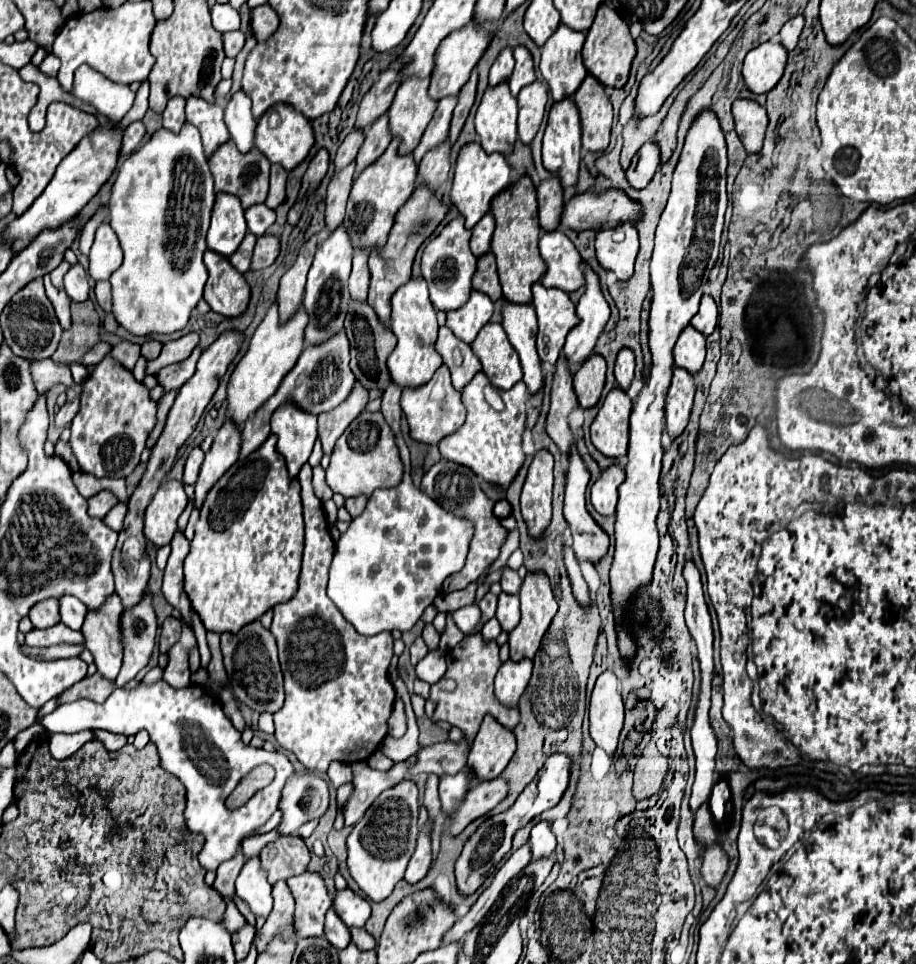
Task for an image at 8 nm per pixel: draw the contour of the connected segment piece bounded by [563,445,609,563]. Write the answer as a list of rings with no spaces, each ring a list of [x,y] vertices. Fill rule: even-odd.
[[[573,445],[571,451],[569,451],[569,463],[567,463],[567,469],[565,469],[565,507],[563,507],[563,515],[565,515],[565,521],[571,529],[571,535],[573,535],[573,551],[577,555],[577,559],[585,559],[585,561],[591,561],[591,563],[597,563],[609,549],[609,537],[605,531],[601,531],[601,527],[593,521],[593,517],[589,515],[587,507],[585,507],[585,491],[587,491],[587,483],[589,483],[589,471],[587,467],[583,465],[579,453],[577,453],[577,447]]]

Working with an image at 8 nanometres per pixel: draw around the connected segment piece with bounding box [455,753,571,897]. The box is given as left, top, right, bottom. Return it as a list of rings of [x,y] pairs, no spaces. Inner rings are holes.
[[[555,753],[551,755],[543,769],[537,773],[537,777],[525,787],[525,791],[517,797],[515,805],[511,809],[507,809],[505,813],[499,813],[491,819],[487,819],[465,843],[463,853],[459,855],[459,859],[455,861],[455,879],[457,879],[457,889],[461,895],[469,897],[473,895],[483,881],[495,873],[499,861],[503,859],[505,853],[509,853],[511,849],[511,837],[517,829],[521,829],[523,825],[527,825],[533,817],[541,815],[543,811],[551,809],[553,805],[559,803],[559,799],[563,797],[567,785],[569,785],[569,777],[571,777],[571,759],[565,753]]]

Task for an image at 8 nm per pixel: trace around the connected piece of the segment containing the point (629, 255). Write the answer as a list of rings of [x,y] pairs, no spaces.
[[[619,223],[613,229],[597,229],[595,255],[603,269],[613,271],[619,281],[633,275],[633,265],[639,249],[637,229],[631,223]]]

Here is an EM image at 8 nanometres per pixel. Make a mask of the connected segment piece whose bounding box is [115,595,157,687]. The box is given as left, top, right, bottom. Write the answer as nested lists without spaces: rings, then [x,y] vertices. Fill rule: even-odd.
[[[145,595],[139,605],[123,613],[121,631],[125,641],[125,657],[121,673],[115,679],[117,687],[129,683],[149,663],[157,633],[157,619],[151,607],[151,595]]]

